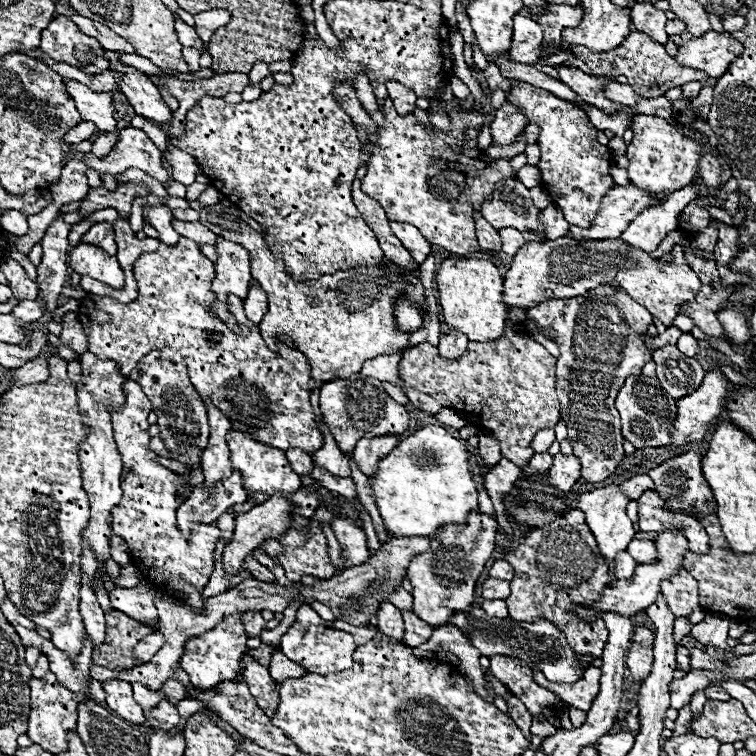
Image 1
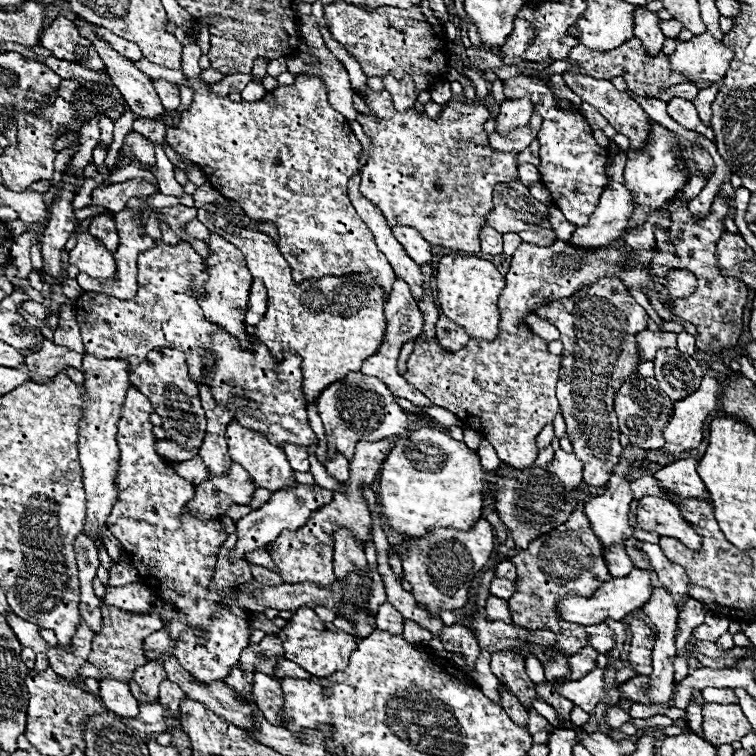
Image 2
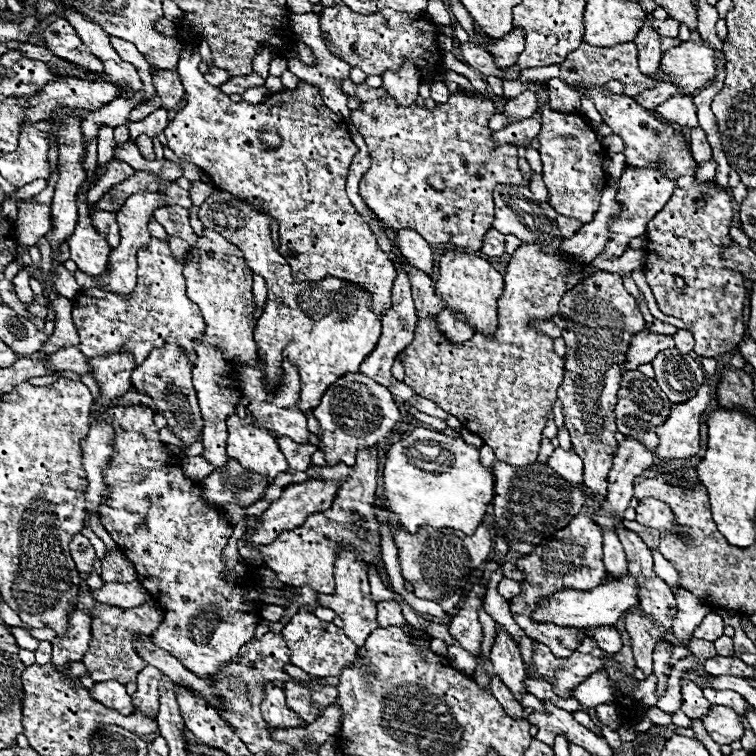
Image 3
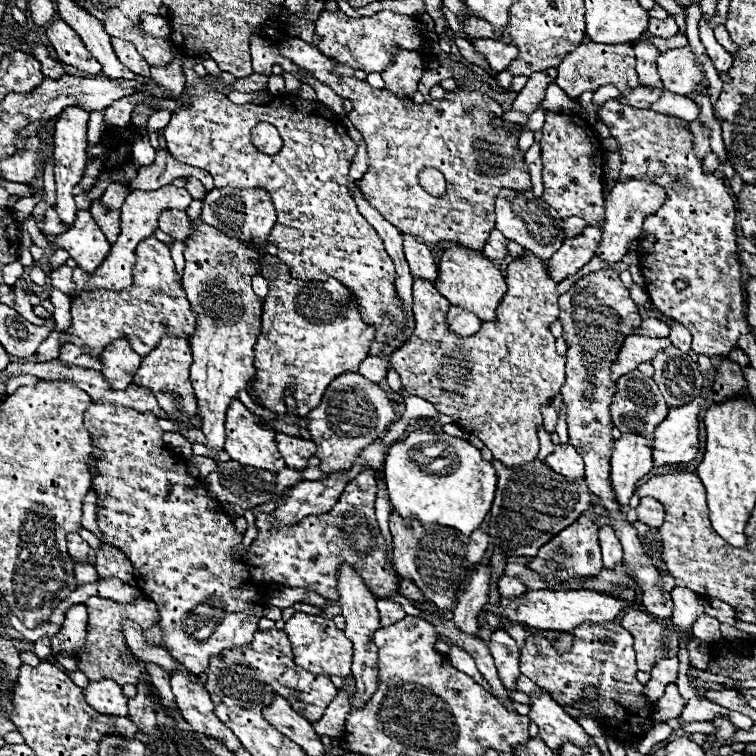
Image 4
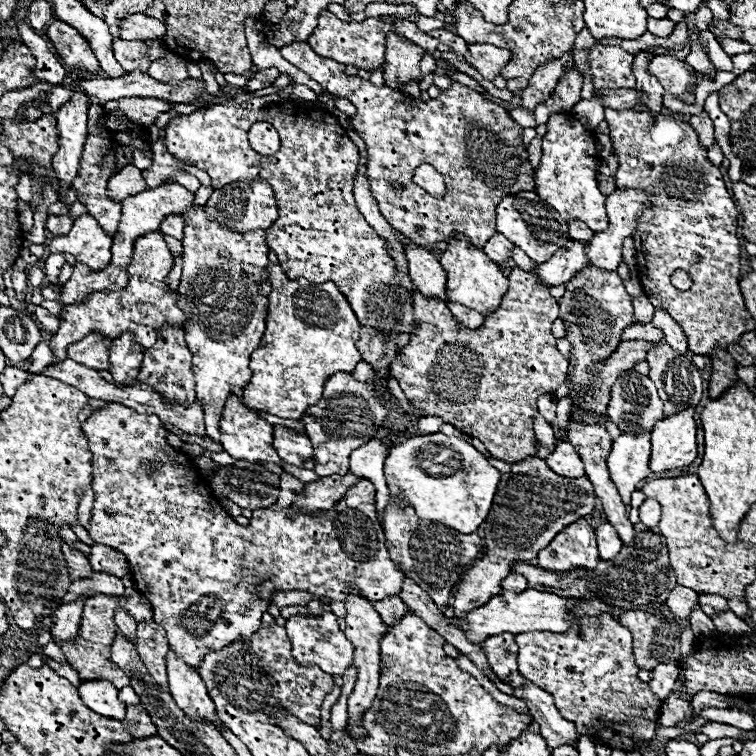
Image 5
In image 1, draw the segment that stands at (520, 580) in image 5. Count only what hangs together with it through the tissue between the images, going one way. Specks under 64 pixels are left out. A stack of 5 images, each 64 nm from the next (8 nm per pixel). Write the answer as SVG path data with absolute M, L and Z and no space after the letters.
M488 578L482 584L482 598L484 600L506 600L510 596L510 582L498 580L498 578Z

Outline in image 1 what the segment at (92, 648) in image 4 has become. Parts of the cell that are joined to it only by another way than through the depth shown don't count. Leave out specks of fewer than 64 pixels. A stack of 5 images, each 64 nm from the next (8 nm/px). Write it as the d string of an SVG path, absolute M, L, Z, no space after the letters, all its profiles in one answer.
M104 612L104 616L106 616L106 636L104 642L94 648L92 662L116 672L138 666L138 660L134 656L134 646L144 636L152 634L154 628L122 612Z

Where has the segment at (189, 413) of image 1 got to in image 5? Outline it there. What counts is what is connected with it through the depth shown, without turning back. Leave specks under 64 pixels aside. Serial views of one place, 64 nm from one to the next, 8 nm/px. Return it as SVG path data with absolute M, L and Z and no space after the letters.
M162 326L156 344L144 350L144 364L142 370L138 372L138 380L152 384L170 402L188 404L190 400L194 400L196 392L194 392L194 376L192 376L192 352L186 348L182 328Z

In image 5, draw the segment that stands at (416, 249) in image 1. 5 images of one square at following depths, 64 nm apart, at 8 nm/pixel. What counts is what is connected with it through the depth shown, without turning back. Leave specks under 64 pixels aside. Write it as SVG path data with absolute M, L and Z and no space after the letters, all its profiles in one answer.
M424 248L406 250L406 258L416 288L428 298L446 300L446 272L442 264Z

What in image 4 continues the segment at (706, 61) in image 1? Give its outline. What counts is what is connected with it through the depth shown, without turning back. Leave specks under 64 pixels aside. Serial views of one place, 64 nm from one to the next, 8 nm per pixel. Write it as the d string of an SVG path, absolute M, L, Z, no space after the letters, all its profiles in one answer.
M690 46L662 52L656 58L656 68L664 82L664 88L680 96L688 96L704 80L702 70L694 64L694 54Z

